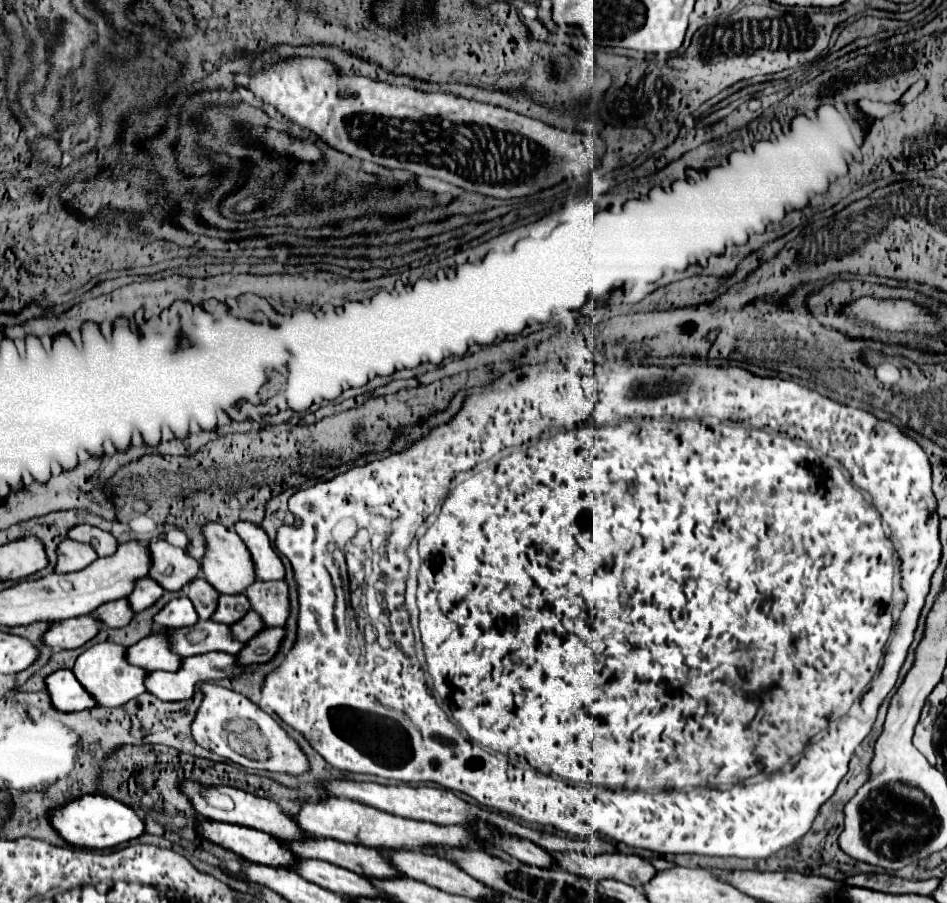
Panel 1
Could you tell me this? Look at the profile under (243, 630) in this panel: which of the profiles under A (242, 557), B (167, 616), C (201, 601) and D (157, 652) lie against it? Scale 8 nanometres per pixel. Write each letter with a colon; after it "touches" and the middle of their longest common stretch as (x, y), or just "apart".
A: apart
B: apart
C: apart
D: apart

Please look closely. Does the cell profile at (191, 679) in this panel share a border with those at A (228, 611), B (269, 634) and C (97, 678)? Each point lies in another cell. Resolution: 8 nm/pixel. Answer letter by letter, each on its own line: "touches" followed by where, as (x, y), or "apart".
A: apart
B: touches (242, 663)
C: touches (144, 682)

